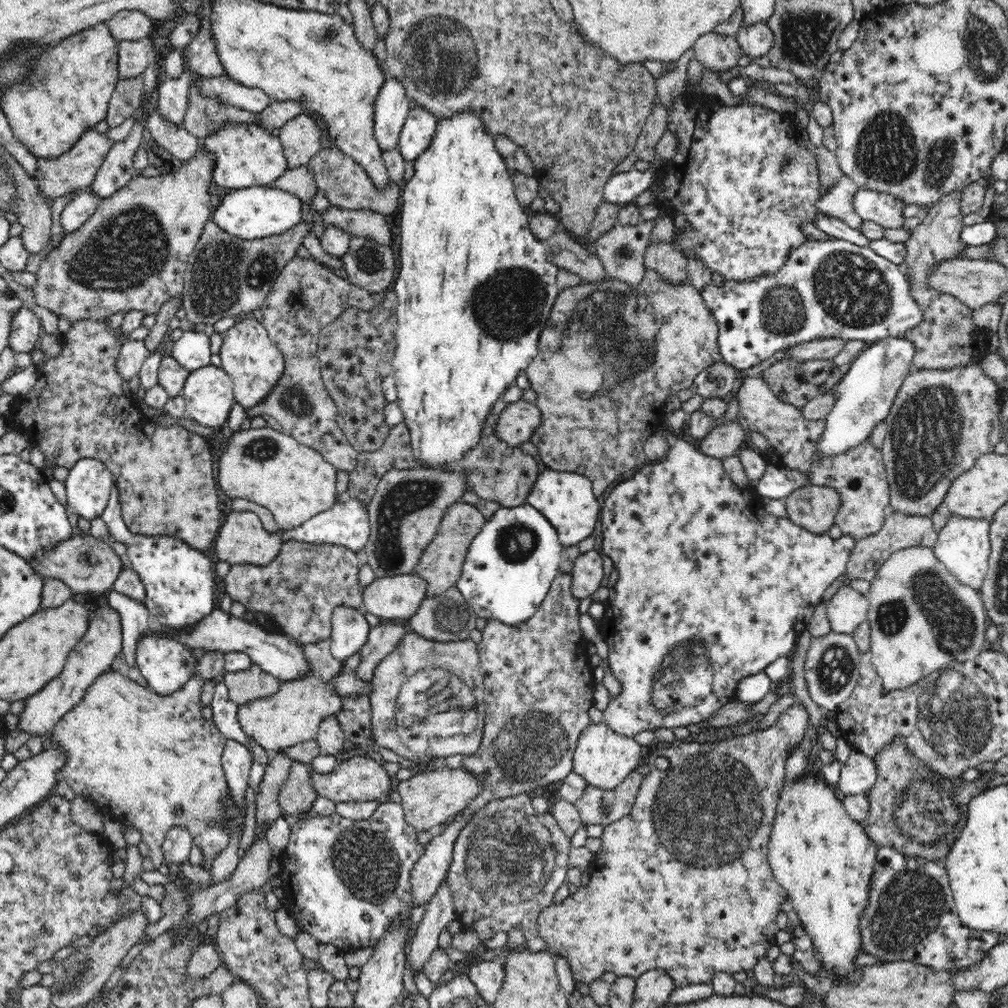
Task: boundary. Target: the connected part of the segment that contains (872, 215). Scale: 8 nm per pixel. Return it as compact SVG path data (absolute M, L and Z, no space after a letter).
M859 190L853 196L853 208L857 221L872 220L884 229L903 228L903 210L908 206L895 196L875 190Z

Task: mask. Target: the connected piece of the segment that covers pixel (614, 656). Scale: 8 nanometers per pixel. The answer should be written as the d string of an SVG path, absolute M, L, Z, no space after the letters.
M664 430L665 435L667 436L668 444L670 445L670 450L667 453L666 460L664 462L652 463L649 466L644 466L638 474L632 476L630 480L622 482L622 484L616 485L616 488L610 492L610 496L604 500L604 506L601 508L600 522L602 523L603 529L603 540L602 540L602 554L609 556L612 560L613 568L618 571L618 579L614 588L610 591L610 596L608 600L604 603L605 613L601 619L601 636L603 640L608 644L608 660L609 667L612 671L612 674L619 678L619 681L622 683L622 692L617 697L611 697L611 702L603 712L603 721L608 724L610 729L614 730L617 734L627 737L633 737L641 731L655 731L658 728L672 729L673 727L680 727L688 724L698 725L702 720L710 718L716 714L716 710L722 708L724 704L734 701L736 698L736 684L740 678L746 678L746 676L752 676L752 674L758 674L766 668L767 664L774 662L780 656L787 656L790 653L790 650L794 647L796 639L807 630L807 625L811 622L813 618L813 612L815 611L816 606L821 602L823 595L827 588L840 576L844 574L847 569L847 562L849 561L850 555L854 550L855 544L858 542L851 534L843 534L838 539L832 539L828 537L823 537L821 535L814 534L793 524L787 518L777 518L772 514L768 514L764 510L762 498L758 498L758 495L749 488L738 487L728 476L726 470L724 469L723 463L720 460L711 458L710 456L705 456L704 453L699 452L695 444L685 442L682 439L678 439L676 435L672 435L672 431Z

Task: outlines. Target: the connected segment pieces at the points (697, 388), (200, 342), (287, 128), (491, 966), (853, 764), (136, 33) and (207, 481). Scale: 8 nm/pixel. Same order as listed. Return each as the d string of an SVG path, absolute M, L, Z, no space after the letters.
M720 360L712 366L704 368L692 382L692 390L705 398L727 399L739 378L739 372L733 366Z
M202 328L186 331L174 342L171 355L178 364L189 371L210 364L210 340Z
M308 114L286 123L279 134L288 169L304 166L322 148L322 128Z
M482 962L469 970L470 982L489 1007L496 1002L504 978L504 968L498 962Z
M852 750L848 760L842 765L837 788L845 796L865 794L877 779L875 760L858 750Z
M118 12L107 22L111 36L118 42L138 42L153 33L153 22L142 12Z
M78 321L74 323L69 328L66 337L62 340L62 354L55 359L50 359L44 368L39 371L38 380L31 391L16 397L14 404L11 406L12 411L5 416L5 420L13 430L27 433L32 442L39 444L46 457L47 466L63 466L70 469L74 467L78 460L83 460L84 458L100 460L108 468L108 471L111 472L113 483L120 490L121 516L132 534L142 537L170 536L184 541L199 551L208 550L214 544L214 538L218 535L220 516L222 516L222 512L220 512L218 507L217 484L214 484L214 472L212 472L212 466L214 466L216 458L215 451L208 444L205 437L192 434L178 424L171 427L152 426L149 420L140 414L138 408L134 407L134 403L130 399L129 383L122 381L120 375L114 369L114 362L116 362L116 356L120 352L123 341L119 330L110 329L106 321Z

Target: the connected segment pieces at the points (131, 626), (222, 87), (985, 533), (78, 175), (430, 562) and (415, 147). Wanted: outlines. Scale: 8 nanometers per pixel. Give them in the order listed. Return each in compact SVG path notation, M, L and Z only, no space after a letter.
M117 591L110 592L108 602L112 610L118 612L118 617L120 617L121 651L124 662L126 662L124 666L137 667L135 660L136 645L138 639L148 628L146 622L150 618L150 611L145 603Z
M226 74L214 78L204 78L202 75L192 75L191 80L197 80L201 86L201 93L205 96L219 98L222 103L252 113L262 113L274 101L259 88L248 88L234 82Z
M950 518L940 530L933 551L961 584L979 591L987 575L991 553L989 520Z
M94 130L85 132L80 136L78 142L63 152L60 156L53 159L36 157L36 174L34 180L37 183L39 193L43 198L54 200L59 196L64 196L76 188L82 191L90 186L98 166L102 164L103 158L108 154L110 148L115 142L107 134L99 134Z
M456 502L449 506L442 518L438 533L426 544L426 548L420 552L418 564L414 564L414 568L412 568L412 574L426 580L425 598L442 596L446 590L455 587L460 578L462 564L464 564L470 543L482 531L485 523L486 518L478 512L474 505Z
M415 107L409 111L406 122L398 136L398 150L404 160L418 158L434 138L436 130L436 118L427 109Z

